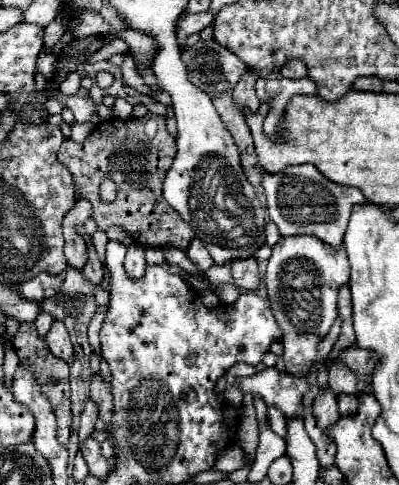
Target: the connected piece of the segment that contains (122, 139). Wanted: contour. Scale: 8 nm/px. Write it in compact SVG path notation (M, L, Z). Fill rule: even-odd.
M147 113L141 119L107 119L105 123L95 125L93 133L81 143L65 139L59 147L57 159L71 171L77 197L93 203L91 217L99 229L107 231L109 227L119 225L143 247L175 245L187 249L195 235L191 227L183 223L183 217L163 199L163 179L173 163L175 151L175 139L165 127L165 117ZM105 179L111 179L117 185L117 197L111 203L99 197L99 187Z

